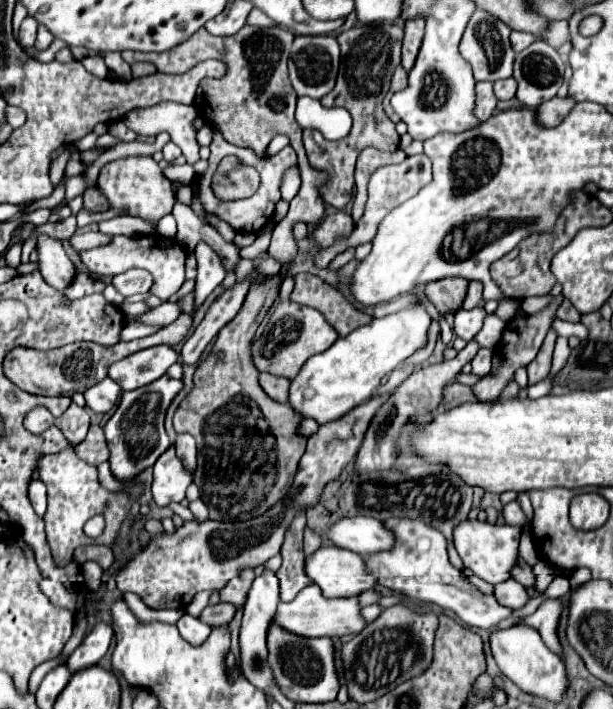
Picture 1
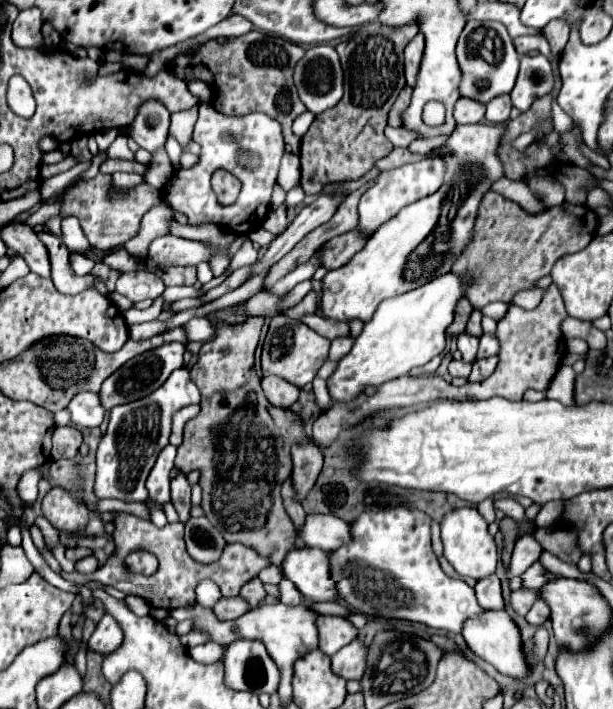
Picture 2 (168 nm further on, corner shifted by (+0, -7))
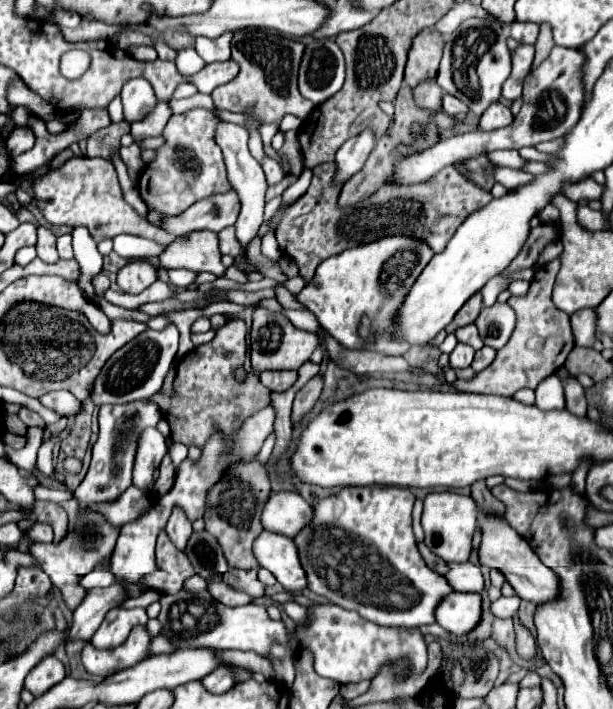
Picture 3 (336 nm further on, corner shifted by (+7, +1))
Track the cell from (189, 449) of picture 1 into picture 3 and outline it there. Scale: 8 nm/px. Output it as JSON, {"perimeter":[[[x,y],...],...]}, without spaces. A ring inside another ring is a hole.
{"perimeter":[[[174,508],[170,520],[168,520],[168,526],[166,526],[166,534],[168,538],[174,542],[174,546],[178,550],[184,550],[186,548],[186,542],[192,534],[192,524],[186,520],[184,512],[180,508]]]}

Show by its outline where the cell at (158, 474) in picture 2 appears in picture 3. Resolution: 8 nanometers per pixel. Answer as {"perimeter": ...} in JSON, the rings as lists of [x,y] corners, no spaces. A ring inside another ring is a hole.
{"perimeter":[[[146,428],[146,432],[140,434],[138,452],[134,458],[134,486],[144,492],[152,490],[152,474],[160,466],[166,452],[166,438],[156,428]]]}

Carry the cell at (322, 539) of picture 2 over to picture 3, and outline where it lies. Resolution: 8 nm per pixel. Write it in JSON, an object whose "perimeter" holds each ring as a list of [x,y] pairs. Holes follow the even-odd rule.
{"perimeter":[[[272,492],[262,510],[264,530],[296,536],[312,518],[310,504],[296,492]]]}

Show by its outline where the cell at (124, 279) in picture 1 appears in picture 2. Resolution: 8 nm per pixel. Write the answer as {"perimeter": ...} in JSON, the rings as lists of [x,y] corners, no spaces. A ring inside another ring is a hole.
{"perimeter":[[[151,270],[125,272],[117,280],[117,292],[129,298],[131,302],[139,302],[145,298],[155,300],[163,290],[165,290],[163,280]]]}

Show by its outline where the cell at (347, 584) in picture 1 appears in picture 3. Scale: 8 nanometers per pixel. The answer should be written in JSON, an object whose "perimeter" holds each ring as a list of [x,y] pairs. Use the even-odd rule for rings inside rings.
{"perimeter":[[[262,532],[254,540],[254,558],[266,570],[270,570],[286,592],[298,594],[306,588],[306,574],[298,560],[298,550],[288,536],[278,536],[274,532]]]}

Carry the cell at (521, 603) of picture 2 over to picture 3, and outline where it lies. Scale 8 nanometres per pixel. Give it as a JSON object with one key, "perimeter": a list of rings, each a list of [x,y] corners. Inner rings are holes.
{"perimeter":[[[502,596],[496,602],[492,602],[490,610],[492,610],[492,614],[496,618],[512,618],[516,614],[518,606],[520,606],[520,598],[518,596],[512,596],[512,598],[504,598]]]}

